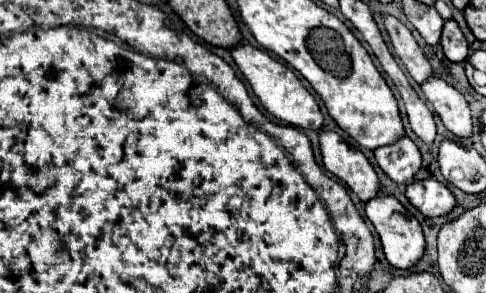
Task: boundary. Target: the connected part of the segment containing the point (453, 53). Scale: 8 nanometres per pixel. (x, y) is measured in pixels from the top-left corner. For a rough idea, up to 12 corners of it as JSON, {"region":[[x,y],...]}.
{"region":[[454,19],[444,23],[440,45],[444,55],[462,63],[468,43]]}

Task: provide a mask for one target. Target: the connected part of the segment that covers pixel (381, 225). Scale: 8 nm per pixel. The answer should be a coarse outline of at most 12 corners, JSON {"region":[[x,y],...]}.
{"region":[[394,195],[364,211],[386,259],[408,269],[424,253],[422,227]]}

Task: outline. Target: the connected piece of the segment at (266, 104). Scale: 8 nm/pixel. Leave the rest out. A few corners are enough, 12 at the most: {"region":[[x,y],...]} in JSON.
{"region":[[252,45],[230,49],[262,107],[318,131],[316,99],[286,65]]}

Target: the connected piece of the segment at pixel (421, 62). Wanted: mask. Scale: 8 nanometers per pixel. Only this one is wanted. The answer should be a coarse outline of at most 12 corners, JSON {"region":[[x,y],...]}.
{"region":[[384,15],[396,55],[416,83],[432,75],[410,29]]}

